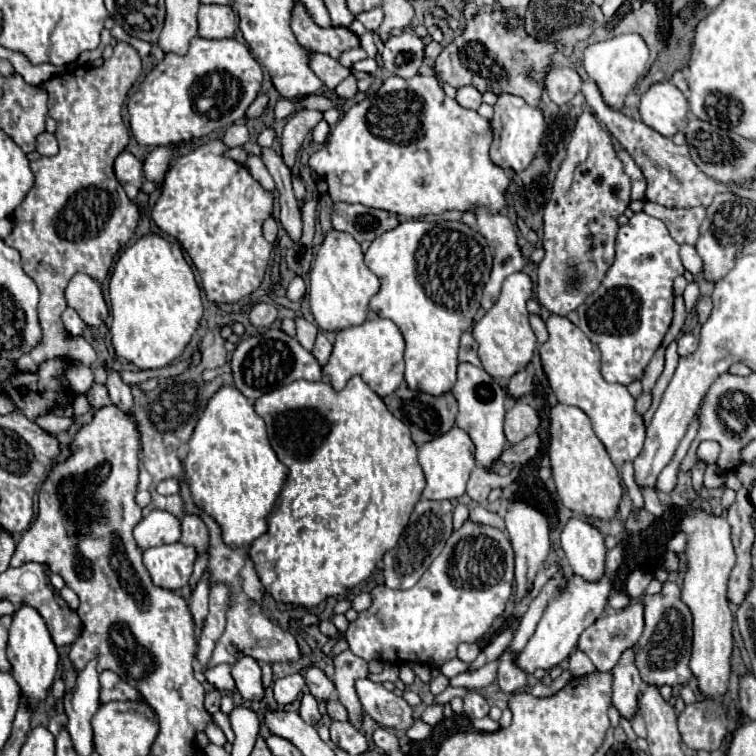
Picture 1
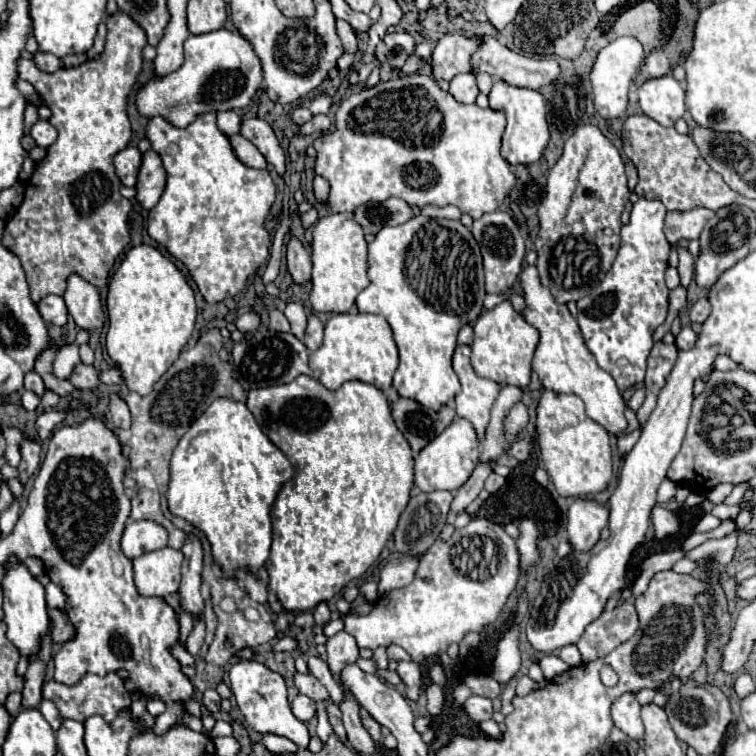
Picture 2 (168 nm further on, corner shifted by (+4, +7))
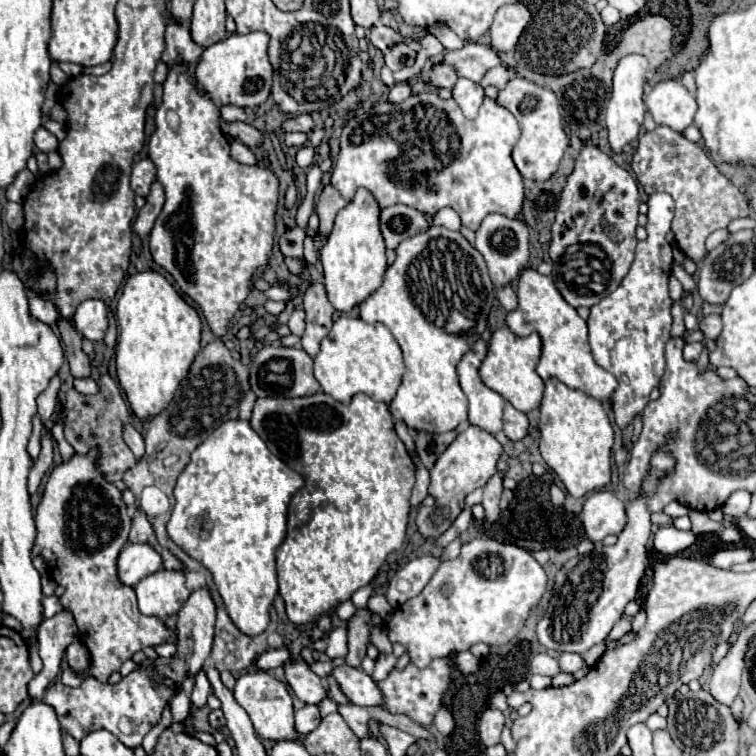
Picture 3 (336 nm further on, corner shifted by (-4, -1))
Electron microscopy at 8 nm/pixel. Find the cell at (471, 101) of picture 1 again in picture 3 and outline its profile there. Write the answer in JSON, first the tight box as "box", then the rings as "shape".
{"box":[452,78,484,118],"shape":[[[458,78],[452,94],[454,94],[454,100],[462,108],[466,118],[476,118],[478,116],[478,108],[484,100],[484,90],[482,90],[480,84],[476,84],[472,80],[466,80],[466,78]]]}

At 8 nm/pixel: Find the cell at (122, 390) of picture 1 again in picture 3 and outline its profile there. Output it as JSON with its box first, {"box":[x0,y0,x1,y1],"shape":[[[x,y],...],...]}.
{"box":[124,426,144,460],"shape":[[[126,426],[124,428],[124,442],[128,444],[128,448],[132,450],[132,454],[136,456],[136,460],[140,460],[144,456],[144,438],[140,432],[136,432],[134,426]]]}

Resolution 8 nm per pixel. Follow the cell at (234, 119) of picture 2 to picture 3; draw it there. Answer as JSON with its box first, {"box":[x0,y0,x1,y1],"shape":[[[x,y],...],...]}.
{"box":[220,104,246,122],"shape":[[[234,104],[222,106],[222,108],[220,108],[220,112],[222,112],[222,118],[224,118],[224,120],[228,120],[228,122],[236,122],[236,120],[244,122],[244,120],[246,120],[244,110],[242,110],[240,106],[234,106]]]}

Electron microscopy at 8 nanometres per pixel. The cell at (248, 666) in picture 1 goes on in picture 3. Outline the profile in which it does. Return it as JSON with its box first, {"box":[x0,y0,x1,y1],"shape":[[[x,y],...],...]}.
{"box":[234,670,298,740],"shape":[[[256,670],[252,674],[242,674],[236,680],[234,686],[234,698],[236,702],[248,712],[254,730],[260,738],[264,740],[298,740],[298,732],[294,728],[294,708],[292,708],[292,696],[288,692],[288,688],[278,682],[276,678],[272,678],[268,672]]]}

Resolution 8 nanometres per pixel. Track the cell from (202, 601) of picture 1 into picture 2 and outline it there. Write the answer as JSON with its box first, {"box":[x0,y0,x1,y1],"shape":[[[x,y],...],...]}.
{"box":[186,614,204,656],"shape":[[[202,614],[196,616],[196,622],[194,622],[194,628],[186,640],[186,650],[192,654],[192,656],[198,656],[200,652],[200,646],[204,642],[204,618]]]}

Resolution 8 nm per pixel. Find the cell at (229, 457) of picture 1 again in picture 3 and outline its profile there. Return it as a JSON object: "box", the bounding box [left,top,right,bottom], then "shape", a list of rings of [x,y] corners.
{"box":[166,420,304,636],"shape":[[[230,420],[216,428],[194,452],[174,488],[174,510],[166,524],[168,538],[190,558],[212,572],[218,594],[224,600],[230,620],[246,636],[258,636],[270,622],[270,606],[278,594],[276,550],[286,536],[286,516],[292,496],[302,488],[304,478],[278,460],[248,422]]]}

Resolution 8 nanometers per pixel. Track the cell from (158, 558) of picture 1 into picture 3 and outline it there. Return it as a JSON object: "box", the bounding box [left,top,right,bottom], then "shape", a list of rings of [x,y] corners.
{"box":[134,570,190,620],"shape":[[[158,570],[156,574],[142,578],[134,590],[138,596],[140,612],[160,620],[176,614],[190,596],[184,572],[176,570]]]}

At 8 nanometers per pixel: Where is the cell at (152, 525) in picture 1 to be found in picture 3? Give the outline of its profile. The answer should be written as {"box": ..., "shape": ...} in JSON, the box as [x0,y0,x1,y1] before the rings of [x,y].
{"box":[118,544,162,586],"shape":[[[126,544],[118,556],[118,580],[124,586],[136,586],[142,578],[162,568],[160,554],[148,544]]]}

